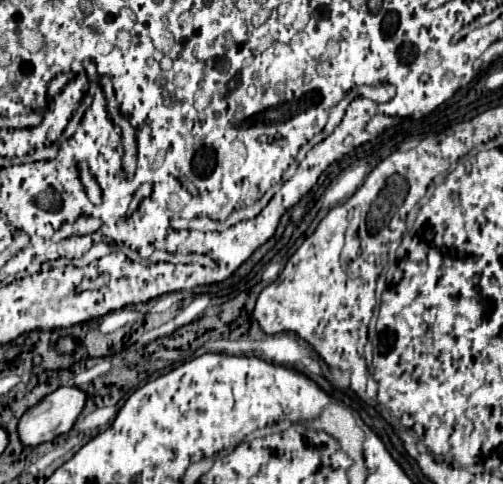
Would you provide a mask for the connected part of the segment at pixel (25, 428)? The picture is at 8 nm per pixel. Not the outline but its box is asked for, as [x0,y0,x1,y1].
[18,386,86,446]

